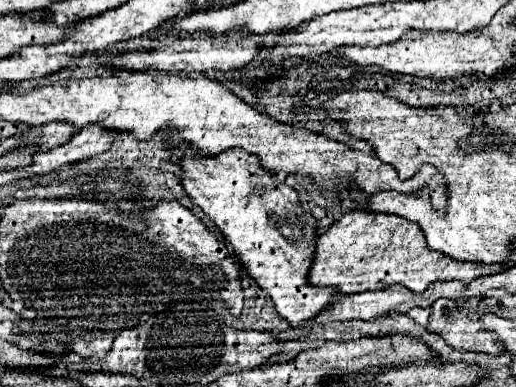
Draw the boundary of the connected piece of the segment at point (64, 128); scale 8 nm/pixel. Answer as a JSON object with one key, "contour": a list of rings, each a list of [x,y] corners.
{"contour":[[[52,121],[52,123],[46,123],[42,129],[36,129],[36,131],[28,133],[26,137],[22,137],[20,145],[28,143],[28,141],[36,141],[36,143],[40,143],[42,151],[48,151],[48,149],[54,149],[54,147],[68,143],[68,139],[74,133],[76,133],[74,125],[68,125],[64,121]]]}

